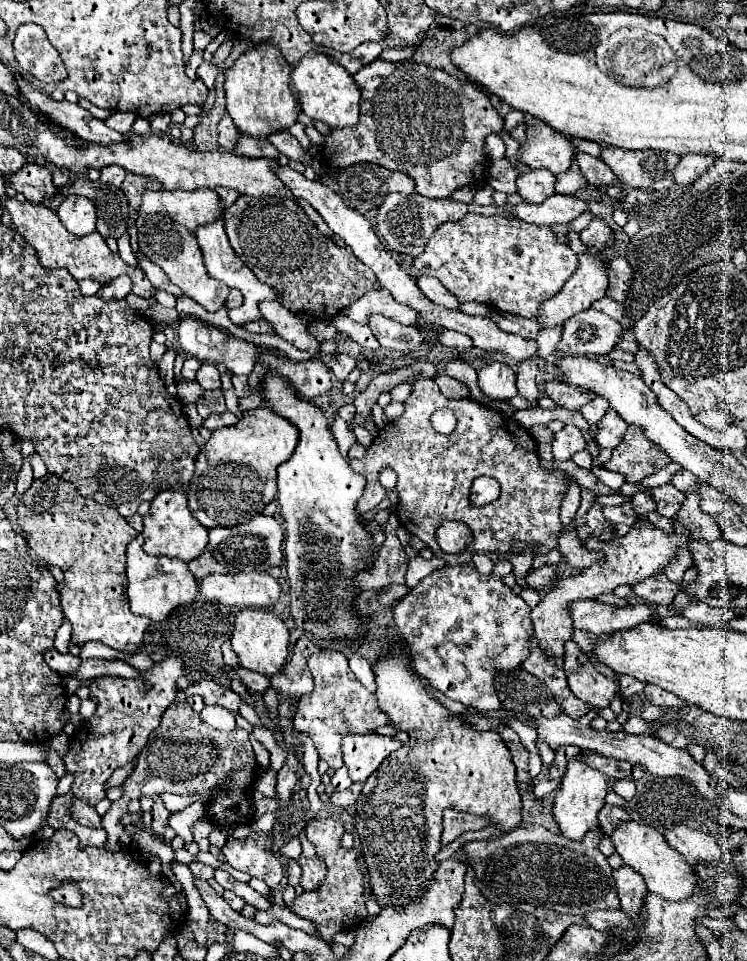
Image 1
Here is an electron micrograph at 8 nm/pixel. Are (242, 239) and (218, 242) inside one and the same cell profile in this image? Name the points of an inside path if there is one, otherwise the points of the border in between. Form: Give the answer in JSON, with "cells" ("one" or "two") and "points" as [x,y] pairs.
{"cells":"two","points":[[223,220],[226,235],[230,240],[232,249],[244,262],[244,265],[249,267],[251,272],[260,281],[267,283],[270,287]]}

